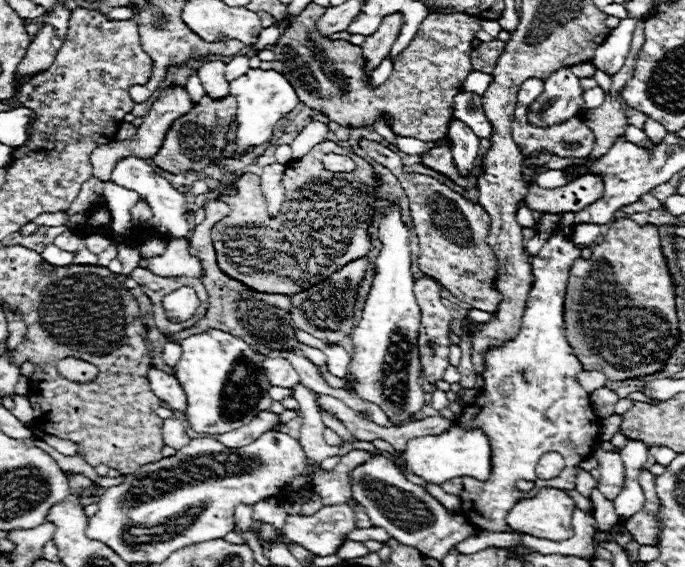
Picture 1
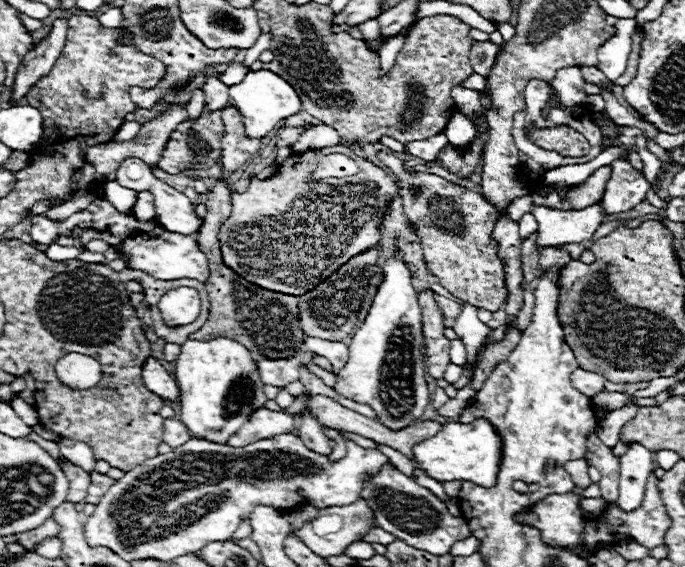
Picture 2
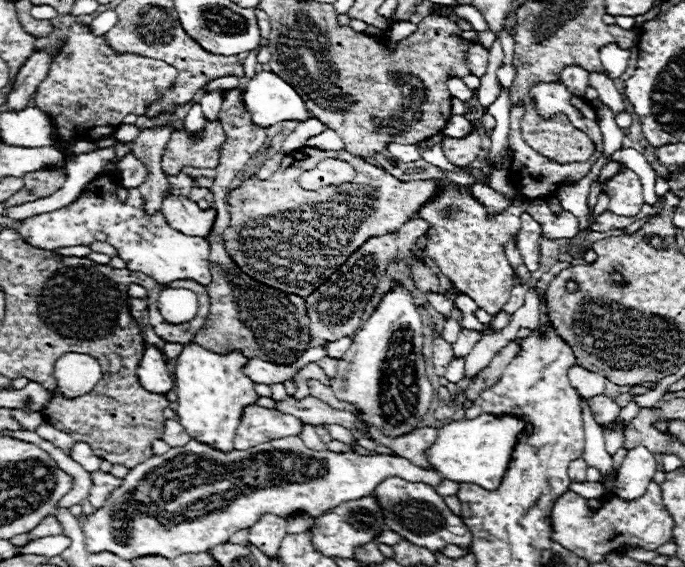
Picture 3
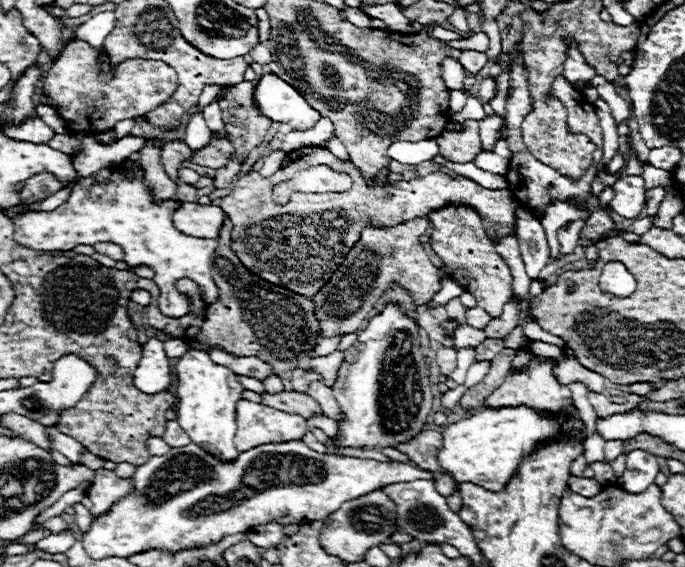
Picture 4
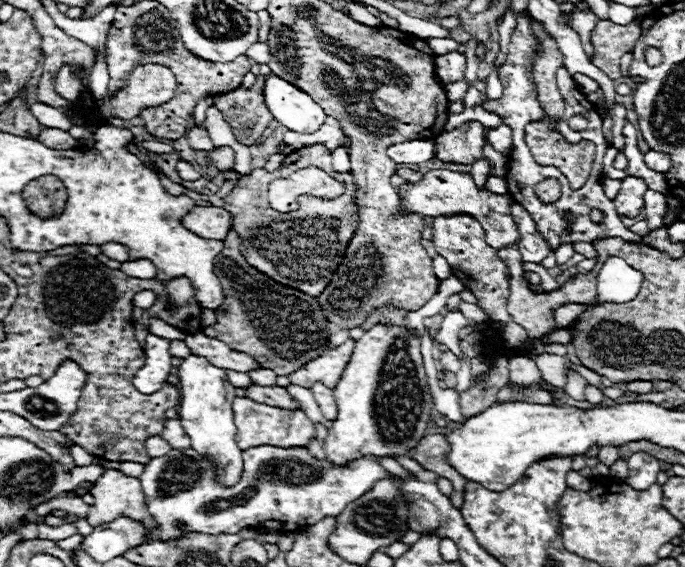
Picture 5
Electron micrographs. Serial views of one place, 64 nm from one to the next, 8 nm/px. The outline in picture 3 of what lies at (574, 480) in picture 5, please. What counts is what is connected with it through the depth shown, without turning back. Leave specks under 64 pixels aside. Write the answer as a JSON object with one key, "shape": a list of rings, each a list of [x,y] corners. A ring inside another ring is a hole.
{"shape":[[[572,482],[570,484],[570,490],[580,494],[582,498],[600,498],[604,494],[604,486],[600,482]]]}

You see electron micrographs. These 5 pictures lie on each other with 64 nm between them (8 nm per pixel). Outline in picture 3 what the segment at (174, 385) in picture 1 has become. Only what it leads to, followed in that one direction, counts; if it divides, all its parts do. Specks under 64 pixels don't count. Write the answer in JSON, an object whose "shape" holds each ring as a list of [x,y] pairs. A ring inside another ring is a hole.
{"shape":[[[146,346],[146,352],[138,366],[138,380],[148,392],[154,392],[154,394],[166,396],[174,388],[174,380],[168,372],[166,358],[158,348]]]}

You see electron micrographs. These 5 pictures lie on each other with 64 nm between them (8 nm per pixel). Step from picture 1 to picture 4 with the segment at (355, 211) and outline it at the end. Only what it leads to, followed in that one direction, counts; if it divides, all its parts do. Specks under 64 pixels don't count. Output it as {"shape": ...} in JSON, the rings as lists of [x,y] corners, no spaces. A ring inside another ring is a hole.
{"shape":[[[308,146],[292,152],[292,158],[286,158],[284,166],[280,166],[280,170],[270,178],[262,178],[254,170],[242,176],[234,184],[232,192],[218,202],[218,206],[232,220],[232,252],[240,258],[246,270],[252,270],[252,274],[306,298],[312,298],[328,282],[340,262],[344,262],[348,250],[352,250],[352,246],[360,240],[364,228],[398,226],[400,222],[426,216],[430,210],[436,210],[444,204],[468,204],[476,208],[484,220],[489,238],[497,243],[512,230],[518,200],[510,190],[488,190],[468,178],[452,178],[440,172],[432,172],[410,182],[390,180],[376,190],[366,184],[360,170],[350,160],[340,162],[328,150],[320,146]],[[322,162],[340,164],[340,170],[346,172],[358,172],[358,180],[350,190],[340,194],[296,192],[290,196],[286,206],[276,206],[272,198],[276,182],[288,182],[292,174]]]}

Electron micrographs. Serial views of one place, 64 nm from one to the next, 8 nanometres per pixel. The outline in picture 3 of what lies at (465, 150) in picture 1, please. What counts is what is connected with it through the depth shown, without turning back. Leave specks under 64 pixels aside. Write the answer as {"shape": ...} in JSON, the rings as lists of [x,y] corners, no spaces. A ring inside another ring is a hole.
{"shape":[[[454,114],[450,120],[448,120],[448,126],[444,128],[444,134],[448,134],[450,138],[464,138],[472,132],[472,124],[468,118],[460,116],[460,114]]]}

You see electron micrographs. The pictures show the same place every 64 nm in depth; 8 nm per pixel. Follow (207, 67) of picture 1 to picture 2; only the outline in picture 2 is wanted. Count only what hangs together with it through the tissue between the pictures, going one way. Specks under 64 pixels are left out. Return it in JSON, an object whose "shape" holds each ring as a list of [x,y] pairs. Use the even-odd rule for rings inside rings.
{"shape":[[[208,72],[204,76],[204,94],[206,94],[206,106],[210,110],[218,110],[230,102],[228,86],[220,82],[220,72]]]}

